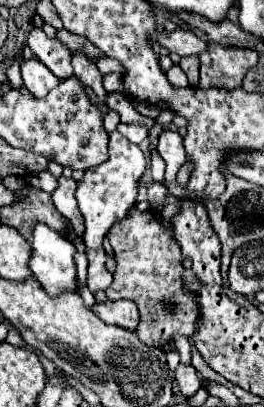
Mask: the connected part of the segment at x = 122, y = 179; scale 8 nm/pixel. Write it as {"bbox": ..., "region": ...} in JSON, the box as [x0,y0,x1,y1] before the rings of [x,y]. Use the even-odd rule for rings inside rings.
{"bbox":[76,131,146,293],"region":[[[118,131],[109,134],[108,145],[109,157],[100,167],[86,169],[84,177],[78,181],[76,189],[76,201],[78,209],[84,217],[84,245],[86,245],[86,257],[88,257],[88,275],[86,275],[86,285],[92,293],[100,289],[108,289],[112,283],[112,275],[106,271],[106,253],[102,247],[104,235],[108,229],[126,219],[128,211],[136,205],[138,197],[138,181],[141,180],[142,173],[146,169],[146,158],[140,151],[138,145],[132,145],[128,139],[124,139]]]}

